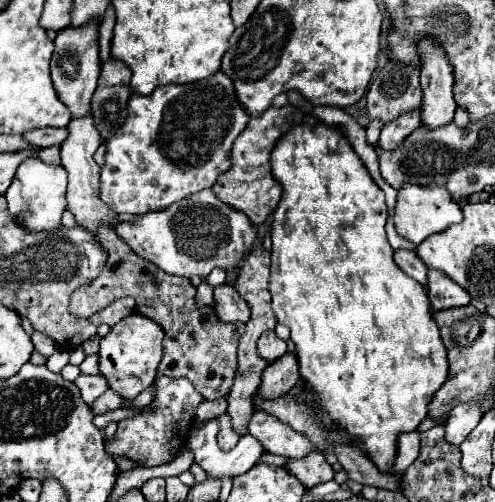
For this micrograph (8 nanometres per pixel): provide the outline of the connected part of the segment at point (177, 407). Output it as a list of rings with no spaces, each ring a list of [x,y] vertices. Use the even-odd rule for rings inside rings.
[[[160,376],[156,384],[156,398],[148,406],[148,410],[140,416],[118,422],[116,440],[106,442],[108,452],[116,456],[128,456],[136,462],[142,462],[142,466],[158,466],[170,462],[172,448],[184,446],[184,440],[188,438],[184,434],[188,434],[188,426],[194,422],[194,410],[204,398],[192,388],[192,382],[188,378],[168,380],[166,376]],[[150,408],[154,408],[154,414],[150,414]]]

